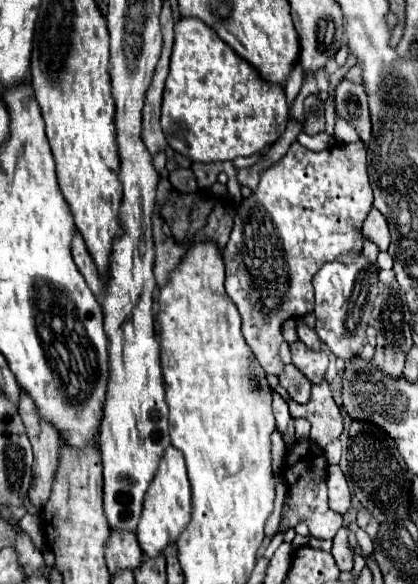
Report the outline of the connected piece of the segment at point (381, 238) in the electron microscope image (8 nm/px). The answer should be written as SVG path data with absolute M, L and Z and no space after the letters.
M372 209L362 225L362 233L372 239L380 251L388 251L390 245L390 229L386 225L386 217L382 217L382 213L378 213L376 209Z

